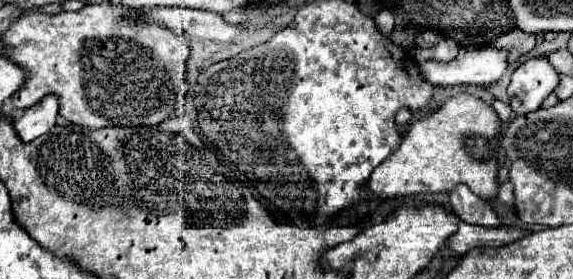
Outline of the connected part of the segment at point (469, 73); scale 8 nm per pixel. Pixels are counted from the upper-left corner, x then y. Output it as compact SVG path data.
M468 46L452 62L424 60L420 74L434 86L466 86L466 84L494 84L506 72L506 50L492 46Z

